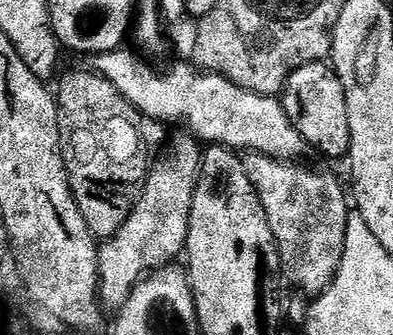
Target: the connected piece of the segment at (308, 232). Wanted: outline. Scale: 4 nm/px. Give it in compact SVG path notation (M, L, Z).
M251 154L243 160L249 182L257 190L261 198L261 206L267 215L269 226L273 230L275 244L279 247L279 262L281 272L287 276L303 292L308 292L311 298L318 297L333 282L337 270L341 266L341 254L345 250L345 230L349 196L343 193L343 188L327 172L314 172L311 168L302 168L302 163L274 160L268 156Z

